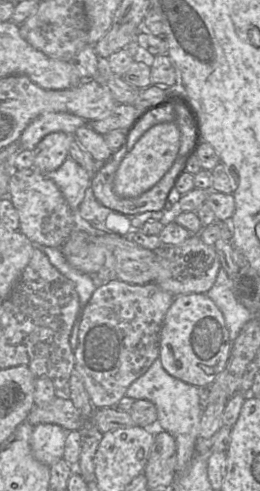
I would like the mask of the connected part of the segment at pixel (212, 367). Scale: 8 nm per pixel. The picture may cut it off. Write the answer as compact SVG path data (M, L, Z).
M206 293L178 295L163 319L159 358L168 374L203 389L211 385L224 370L231 343L224 316Z

